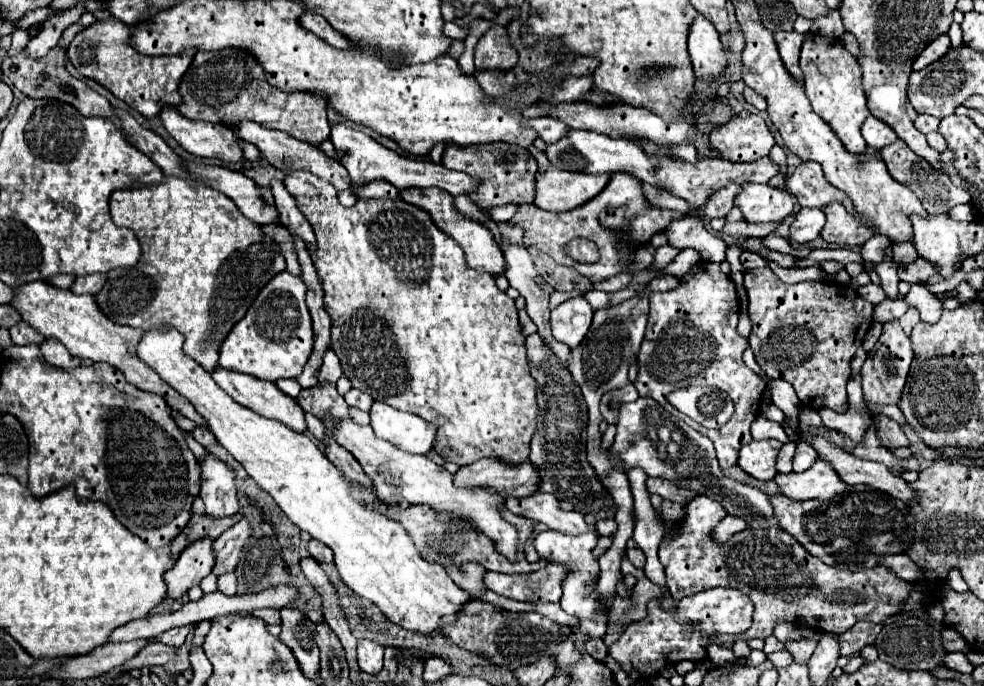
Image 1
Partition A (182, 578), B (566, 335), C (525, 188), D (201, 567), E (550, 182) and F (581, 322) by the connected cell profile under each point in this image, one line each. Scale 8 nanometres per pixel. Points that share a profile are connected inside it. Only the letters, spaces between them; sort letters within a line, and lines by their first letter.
A D
B F
C
E

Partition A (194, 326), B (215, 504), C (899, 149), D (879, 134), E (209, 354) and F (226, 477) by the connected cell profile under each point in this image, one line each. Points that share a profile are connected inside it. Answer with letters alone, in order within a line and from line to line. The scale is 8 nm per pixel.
A E
B F
C
D

